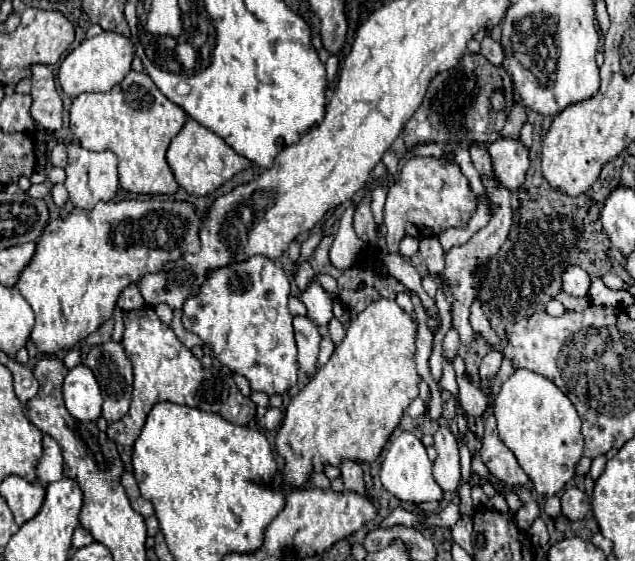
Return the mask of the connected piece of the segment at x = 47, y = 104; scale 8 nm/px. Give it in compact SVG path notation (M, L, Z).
M31 66L31 118L45 130L59 130L63 124L63 102L55 88L53 72L43 66Z

